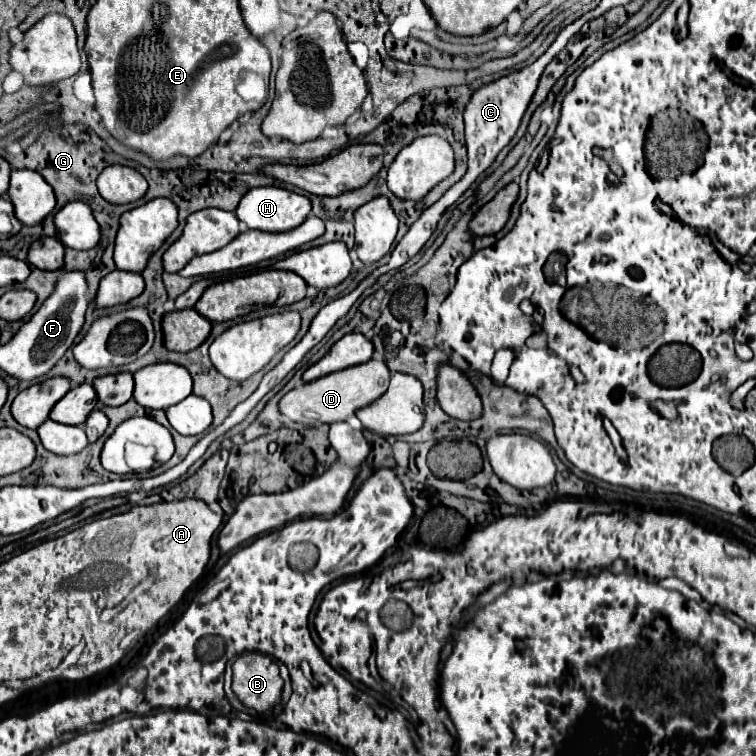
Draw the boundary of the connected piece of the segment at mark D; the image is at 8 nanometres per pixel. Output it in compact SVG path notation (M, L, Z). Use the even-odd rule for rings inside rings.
M372 358L364 364L350 366L340 372L322 376L320 380L312 380L312 382L304 382L302 386L296 386L286 396L282 396L278 410L282 416L286 416L294 422L304 422L304 424L308 424L308 418L312 418L312 416L324 424L342 422L348 416L352 416L358 408L368 406L370 402L380 398L386 392L388 382L390 382L390 370L386 368L384 360Z

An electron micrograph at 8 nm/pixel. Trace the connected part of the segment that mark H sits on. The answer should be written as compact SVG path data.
M266 186L266 188L248 190L248 194L244 194L244 198L240 200L240 204L236 208L236 216L248 228L266 230L266 232L286 232L286 230L300 226L308 218L310 210L312 210L312 206L310 206L310 200L306 196L284 190L284 188Z

